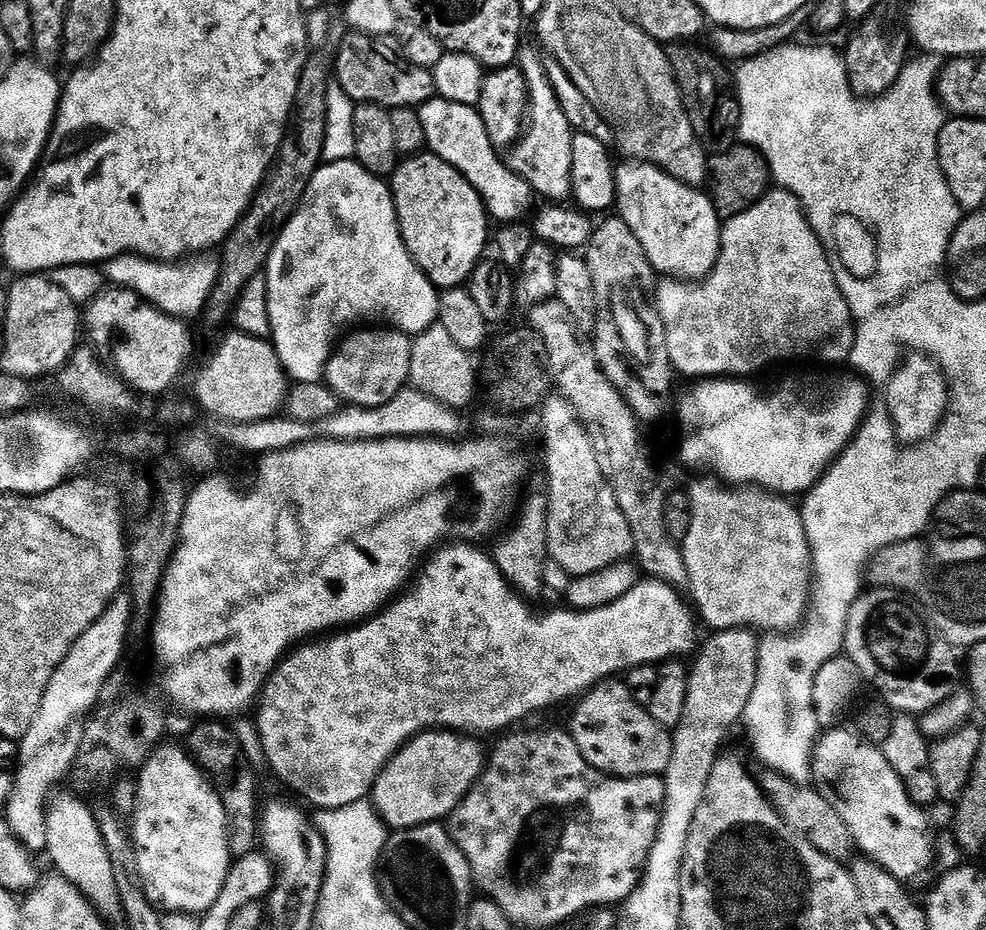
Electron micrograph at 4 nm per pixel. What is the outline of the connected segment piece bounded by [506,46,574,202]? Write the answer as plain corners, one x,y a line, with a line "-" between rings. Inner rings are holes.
528,46
520,49
518,67
528,87
528,115
520,139
507,153
506,164
514,174
520,175
532,187
537,197
545,196
544,200
548,202
564,202
572,195
570,166
574,131
562,112
554,87
550,84
545,61
541,53
537,52

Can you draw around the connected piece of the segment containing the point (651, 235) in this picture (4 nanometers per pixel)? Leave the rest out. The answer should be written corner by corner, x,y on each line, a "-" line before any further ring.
625,159
623,163
617,163
614,168
616,181
614,208
615,211
620,211
619,219
634,232
638,242
642,242
642,250
646,250
646,258
652,263
653,273
664,278
691,282
707,278
718,262
722,227
712,197
707,191
678,182
678,178
666,174
656,164
645,164
642,160
629,159

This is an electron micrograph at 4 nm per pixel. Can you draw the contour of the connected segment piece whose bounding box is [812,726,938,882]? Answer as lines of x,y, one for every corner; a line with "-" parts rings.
832,726
817,739
816,749
812,752
812,780
815,787
835,808
840,809
842,822
852,835
852,843
860,848
867,859
901,882
916,880
928,872
928,867
934,864
934,857
938,852
937,841
932,841
932,824
928,821
929,813
920,805
912,801
906,794
906,786
902,786
902,778
894,774
894,766
886,762
883,747
864,739
863,735
855,731
846,732
843,727

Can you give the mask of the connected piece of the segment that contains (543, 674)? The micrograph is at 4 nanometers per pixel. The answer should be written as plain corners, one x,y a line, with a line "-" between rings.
448,542
437,547
423,561
418,575
411,581
407,591
381,608
376,615
369,616
367,620
337,631
335,634
328,634
323,638
316,638
311,642
304,642
293,647
288,655
276,665
275,672
264,685
258,701
260,713
254,716
260,732
263,759
268,759
269,766
276,771
277,778
286,787
293,788
302,799
309,800
316,810
350,806
354,802
365,799
371,793
373,784
380,777
380,771
388,764
388,761
412,737
419,736
425,730
451,730
457,734
471,734
476,738
485,738
484,736
490,735
491,732
501,731
500,733
503,733
516,726
511,726
511,724
526,719
531,712
552,708
555,704
570,699
571,696
579,697
595,688
597,684
607,681
609,678
619,677
616,676
619,672
624,674
643,664
656,666
666,660
684,658
687,657
688,651
691,653
697,647
696,624
698,625
698,620
689,601
687,599
684,601
680,597
683,595
677,589
671,588
669,584
663,584
661,580
641,579
625,596
618,598
618,602
614,602
610,606
602,606
598,610
578,612
567,606
561,606
561,608
554,609
553,612
536,613
532,612
533,605
525,600
519,592
515,592
506,582
506,578
500,573
498,566
492,561
491,555
487,551
479,552
478,549
471,548
468,544
452,543

